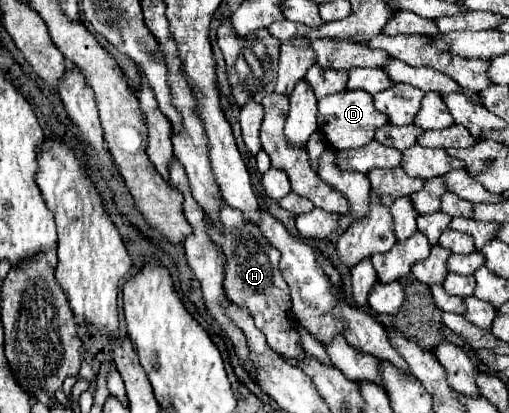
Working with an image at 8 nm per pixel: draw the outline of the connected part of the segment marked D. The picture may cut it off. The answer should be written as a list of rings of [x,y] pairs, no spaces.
[[[344,90],[318,100],[318,128],[338,150],[366,146],[368,142],[372,142],[374,132],[384,124],[388,124],[386,114],[376,110],[372,94],[366,94],[364,90]]]

